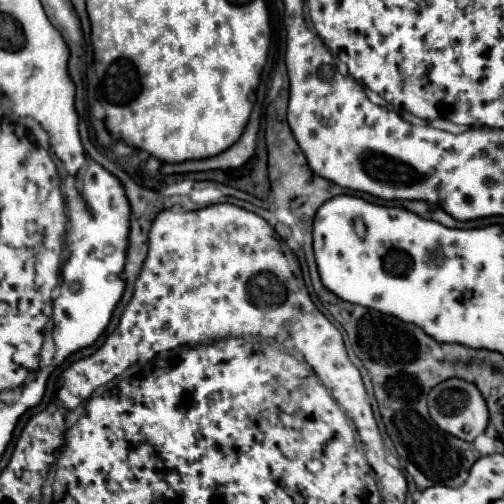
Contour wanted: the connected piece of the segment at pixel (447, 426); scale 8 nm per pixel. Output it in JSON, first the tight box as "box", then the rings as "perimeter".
{"box":[427,378,489,442],"perimeter":[[[451,378],[451,380],[437,384],[429,392],[427,400],[429,400],[429,414],[443,432],[453,434],[453,436],[467,440],[467,442],[473,442],[481,432],[485,432],[487,420],[489,420],[487,404],[485,404],[485,400],[475,384],[465,382],[461,378]]]}

